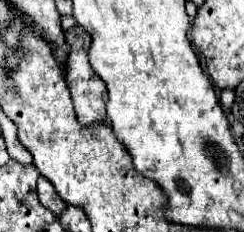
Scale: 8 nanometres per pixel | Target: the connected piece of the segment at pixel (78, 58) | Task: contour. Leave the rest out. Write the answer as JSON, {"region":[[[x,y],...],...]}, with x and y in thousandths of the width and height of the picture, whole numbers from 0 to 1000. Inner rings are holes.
{"region":[[[303,116],[270,134],[270,177],[287,185],[287,237],[270,263],[270,358],[303,427],[311,504],[336,539],[426,530],[426,453],[443,435],[443,392],[426,384],[426,349],[393,332],[385,297],[361,272],[369,159],[361,142],[344,142],[344,125]]]}

